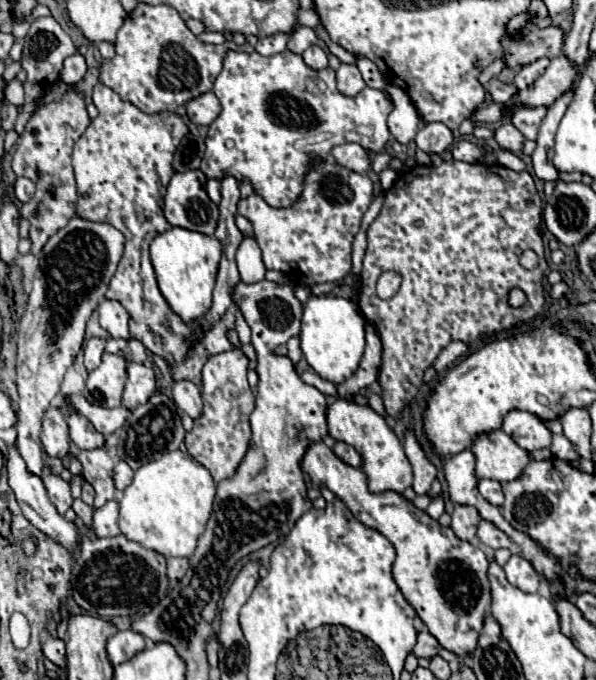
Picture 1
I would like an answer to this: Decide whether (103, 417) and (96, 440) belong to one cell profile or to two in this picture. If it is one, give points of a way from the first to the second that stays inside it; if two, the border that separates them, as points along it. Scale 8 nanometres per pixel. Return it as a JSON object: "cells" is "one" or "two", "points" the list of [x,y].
{"cells":"two","points":[[64,409],[66,407],[76,408],[85,418],[91,421],[97,432],[108,438]]}

